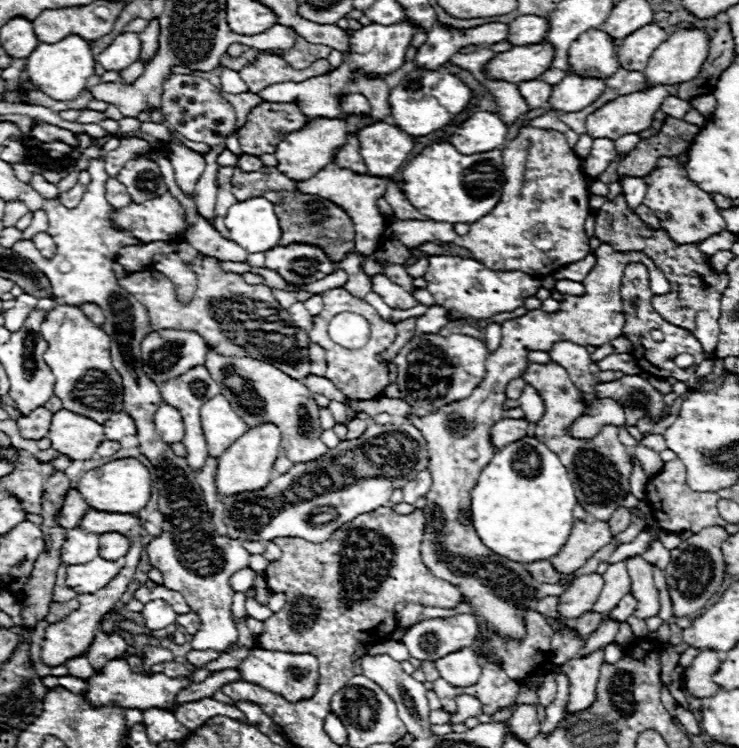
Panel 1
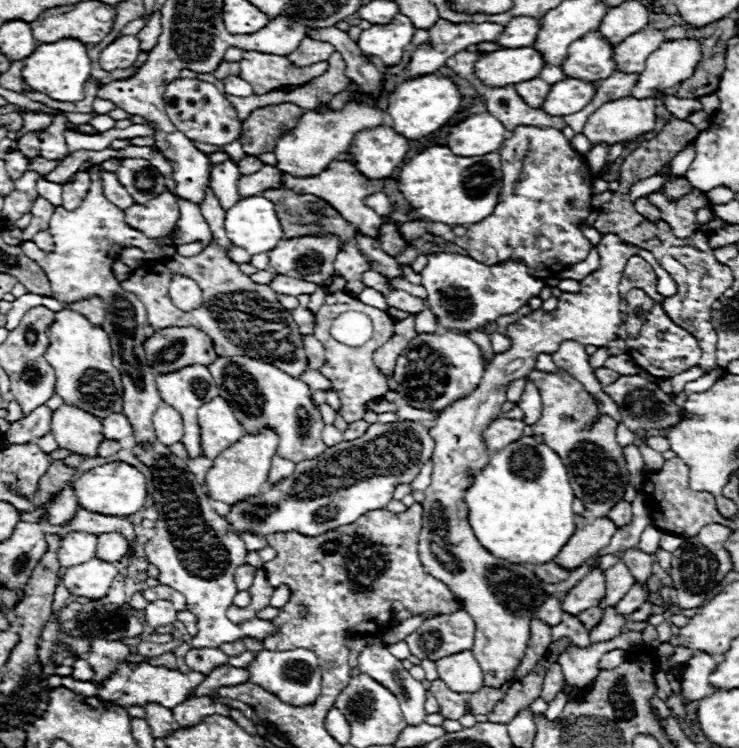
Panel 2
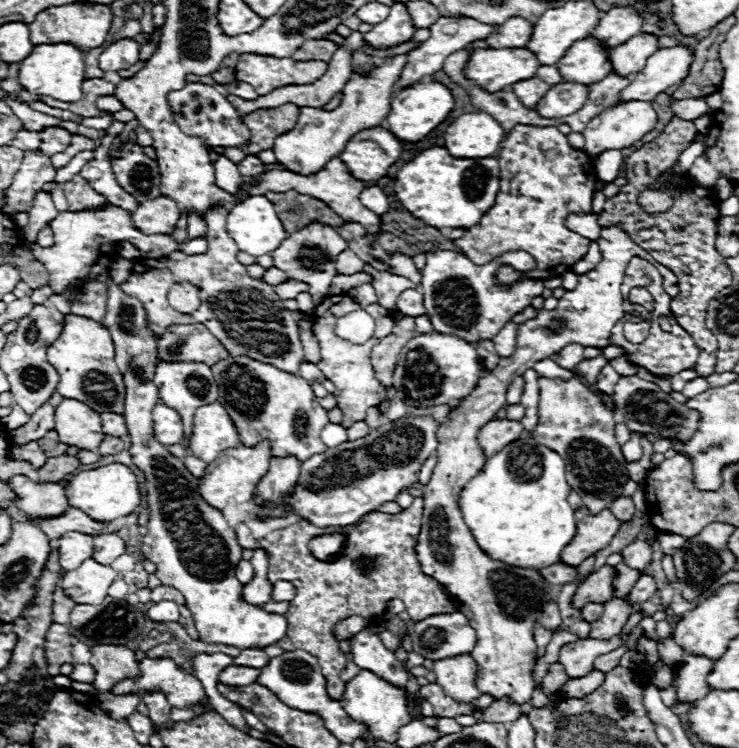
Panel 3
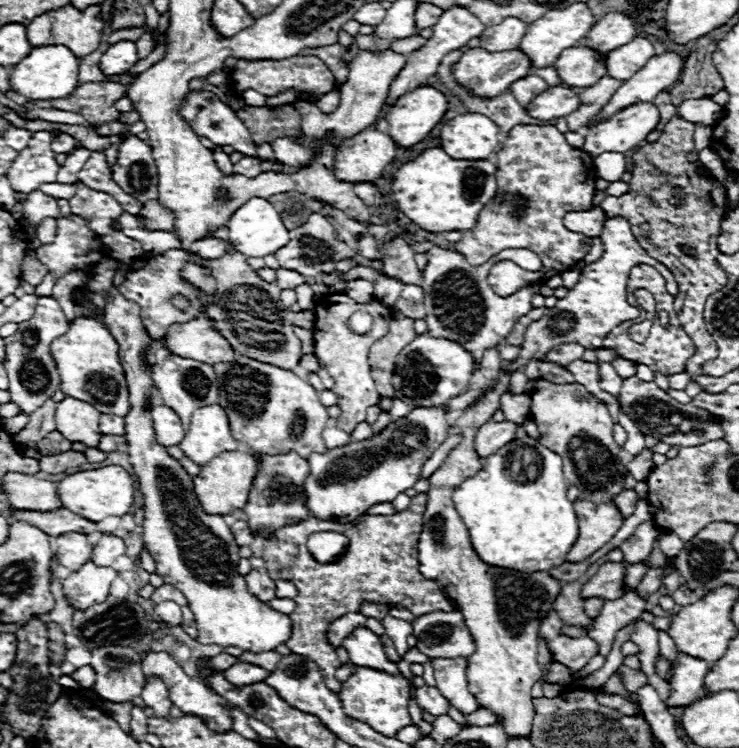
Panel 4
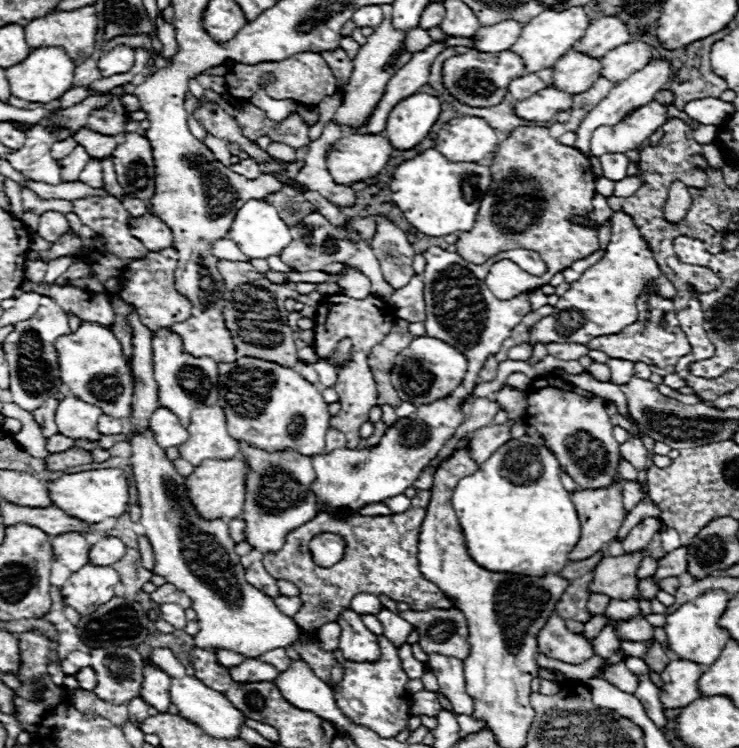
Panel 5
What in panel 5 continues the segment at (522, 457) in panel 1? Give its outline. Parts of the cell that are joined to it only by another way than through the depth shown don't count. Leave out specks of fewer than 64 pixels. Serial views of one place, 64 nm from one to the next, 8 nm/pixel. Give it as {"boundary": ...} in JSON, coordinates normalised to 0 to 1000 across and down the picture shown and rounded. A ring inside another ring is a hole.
{"boundary":[[[717,583],[687,588],[677,596],[650,628],[620,644],[612,660],[612,676],[628,706],[636,743],[655,759],[671,765],[698,765],[712,770],[733,770],[755,765],[769,751],[769,741],[785,722],[785,695],[771,660],[758,642],[758,618],[736,594],[720,594]]]}

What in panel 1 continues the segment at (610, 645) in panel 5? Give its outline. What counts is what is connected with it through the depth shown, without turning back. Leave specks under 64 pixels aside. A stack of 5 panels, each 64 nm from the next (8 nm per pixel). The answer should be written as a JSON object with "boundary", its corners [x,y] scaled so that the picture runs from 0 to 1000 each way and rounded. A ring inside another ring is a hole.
{"boundary":[[[817,829],[817,832],[812,834],[812,840],[796,850],[796,856],[793,856],[790,866],[782,872],[782,877],[801,874],[801,872],[806,872],[806,869],[828,861],[834,845],[836,845],[836,832],[831,832],[831,829]]]}

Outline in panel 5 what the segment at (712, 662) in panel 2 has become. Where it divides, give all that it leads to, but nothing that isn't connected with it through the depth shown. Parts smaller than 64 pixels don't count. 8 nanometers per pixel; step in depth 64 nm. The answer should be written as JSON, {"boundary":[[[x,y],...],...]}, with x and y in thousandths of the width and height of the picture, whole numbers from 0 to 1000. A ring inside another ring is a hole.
{"boundary":[[[909,882],[904,893],[893,901],[899,920],[893,936],[901,947],[926,947],[947,933],[945,909],[953,901],[953,890],[936,882]]]}

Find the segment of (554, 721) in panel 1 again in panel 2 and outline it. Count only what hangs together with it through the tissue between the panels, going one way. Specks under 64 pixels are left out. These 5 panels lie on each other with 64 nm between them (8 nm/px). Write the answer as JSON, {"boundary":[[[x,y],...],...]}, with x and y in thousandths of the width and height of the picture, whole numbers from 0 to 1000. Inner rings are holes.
{"boundary":[[[762,920],[755,925],[752,933],[744,937],[737,957],[742,963],[751,964],[759,960],[763,944],[769,940],[771,933],[765,928]]]}

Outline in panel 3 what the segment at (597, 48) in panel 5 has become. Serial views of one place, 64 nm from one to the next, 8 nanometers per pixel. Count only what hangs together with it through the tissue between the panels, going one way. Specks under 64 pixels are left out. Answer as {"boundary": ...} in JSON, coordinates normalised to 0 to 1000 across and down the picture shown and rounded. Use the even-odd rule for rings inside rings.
{"boundary":[[[850,8],[850,11],[828,11],[817,16],[801,45],[820,64],[831,64],[866,43],[869,43],[869,21],[866,16]]]}

